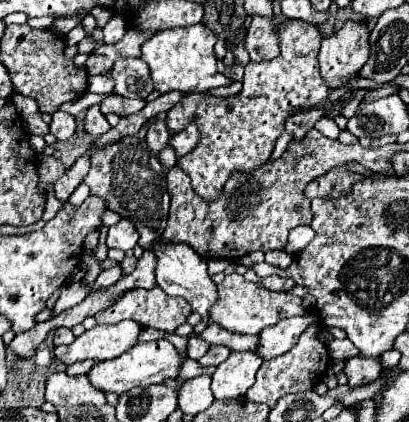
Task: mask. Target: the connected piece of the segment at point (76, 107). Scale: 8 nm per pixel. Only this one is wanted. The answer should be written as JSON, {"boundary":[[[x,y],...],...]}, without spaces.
{"boundary":[[[86,92],[82,97],[75,101],[67,102],[61,105],[58,110],[69,113],[76,116],[80,113],[84,113],[91,106],[100,104],[108,95],[100,95]]]}

